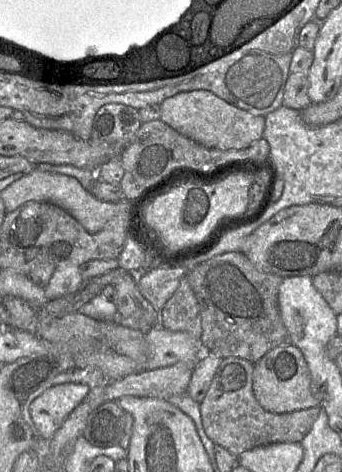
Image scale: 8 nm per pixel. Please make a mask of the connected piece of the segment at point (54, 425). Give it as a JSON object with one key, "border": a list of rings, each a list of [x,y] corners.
{"border":[[[62,383],[45,390],[30,404],[30,415],[40,436],[49,440],[72,411],[87,397],[91,387],[85,383]]]}

